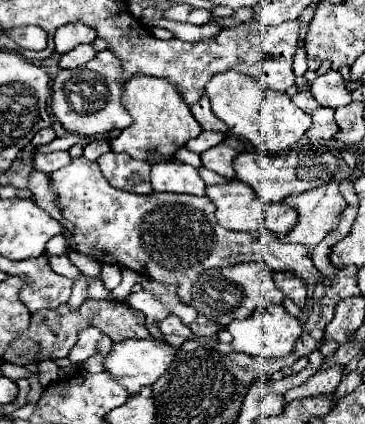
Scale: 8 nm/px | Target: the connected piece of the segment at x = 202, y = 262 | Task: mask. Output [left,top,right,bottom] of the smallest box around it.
[49,155,323,303]

